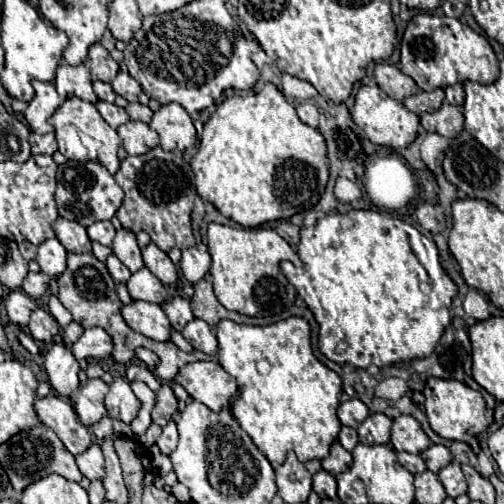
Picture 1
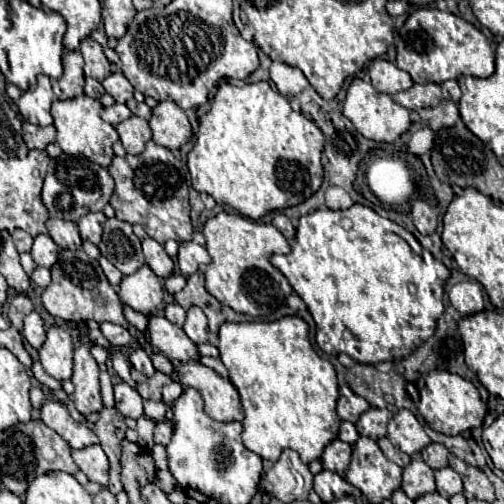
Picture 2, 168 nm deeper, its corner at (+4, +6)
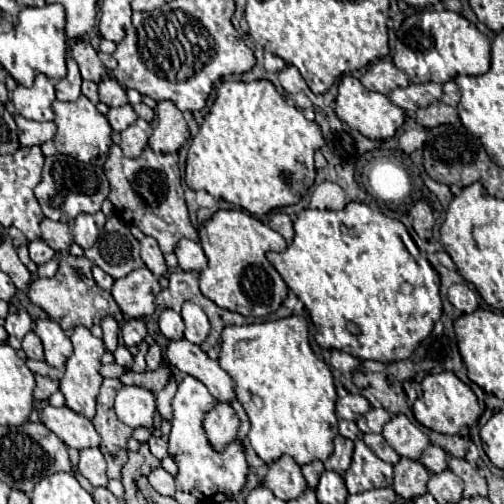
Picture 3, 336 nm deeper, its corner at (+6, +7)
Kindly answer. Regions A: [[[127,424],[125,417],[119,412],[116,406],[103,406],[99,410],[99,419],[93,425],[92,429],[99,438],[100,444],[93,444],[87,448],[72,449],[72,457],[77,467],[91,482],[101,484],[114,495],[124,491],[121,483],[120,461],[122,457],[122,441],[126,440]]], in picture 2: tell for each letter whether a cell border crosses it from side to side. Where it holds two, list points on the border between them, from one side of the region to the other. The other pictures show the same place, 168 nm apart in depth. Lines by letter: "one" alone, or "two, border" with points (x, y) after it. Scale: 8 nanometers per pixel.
A: two, border (100, 444), (109, 463), (107, 486)

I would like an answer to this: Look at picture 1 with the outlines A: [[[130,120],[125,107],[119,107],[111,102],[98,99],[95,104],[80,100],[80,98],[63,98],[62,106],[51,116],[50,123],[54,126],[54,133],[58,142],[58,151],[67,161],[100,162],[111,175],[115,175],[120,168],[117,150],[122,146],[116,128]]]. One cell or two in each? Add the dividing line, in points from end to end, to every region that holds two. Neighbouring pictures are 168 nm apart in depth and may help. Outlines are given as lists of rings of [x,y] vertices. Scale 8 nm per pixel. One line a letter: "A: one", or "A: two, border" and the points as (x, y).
A: two, border (94, 104), (98, 113), (115, 129)

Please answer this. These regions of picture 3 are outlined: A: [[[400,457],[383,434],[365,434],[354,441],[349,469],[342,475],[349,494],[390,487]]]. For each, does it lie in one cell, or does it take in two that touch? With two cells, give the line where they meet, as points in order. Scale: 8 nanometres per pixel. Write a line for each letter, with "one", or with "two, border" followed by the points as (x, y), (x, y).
A: two, border (362, 437), (362, 440), (379, 457), (394, 465)

